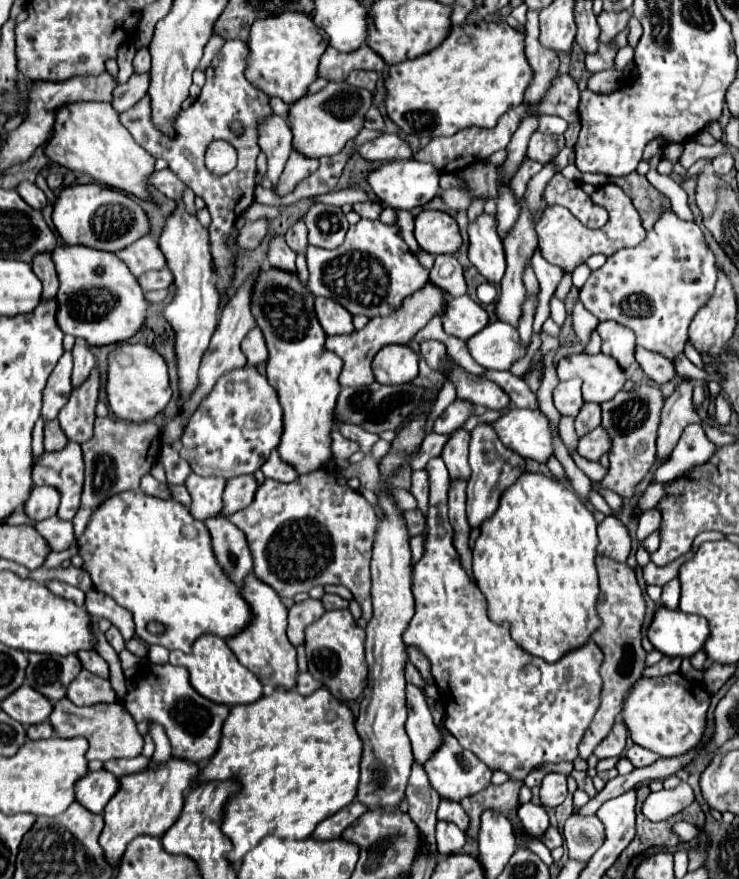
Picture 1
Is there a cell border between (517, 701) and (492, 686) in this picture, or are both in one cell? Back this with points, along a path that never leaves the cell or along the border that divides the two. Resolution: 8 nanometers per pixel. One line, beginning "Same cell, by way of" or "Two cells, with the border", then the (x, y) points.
Same cell, by way of (502, 693)

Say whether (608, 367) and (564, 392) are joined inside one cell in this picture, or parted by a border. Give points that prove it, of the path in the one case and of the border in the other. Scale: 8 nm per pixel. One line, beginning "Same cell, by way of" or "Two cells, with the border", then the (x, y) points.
Two cells, with the border (561, 381), (571, 380), (572, 378), (577, 377), (579, 379), (582, 379), (583, 384), (581, 387), (581, 391), (583, 394), (583, 399), (585, 401)

